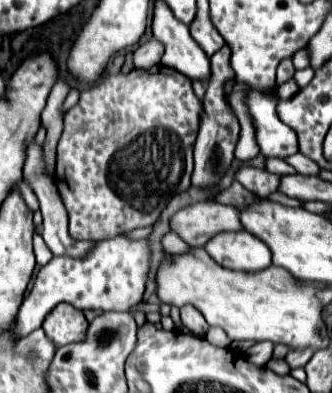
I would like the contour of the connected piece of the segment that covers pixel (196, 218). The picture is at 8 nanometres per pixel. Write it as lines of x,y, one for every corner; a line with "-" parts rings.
194,203
174,215
172,231
188,245
204,247
214,235
224,231
244,231
244,225
240,221
240,211
232,205

